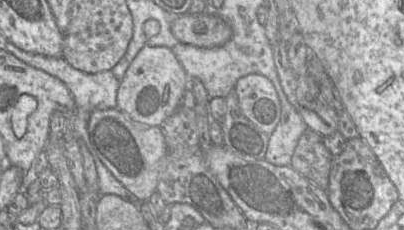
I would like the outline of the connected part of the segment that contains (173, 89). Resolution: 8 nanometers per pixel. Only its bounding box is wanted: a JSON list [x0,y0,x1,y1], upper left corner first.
[117,46,190,126]

